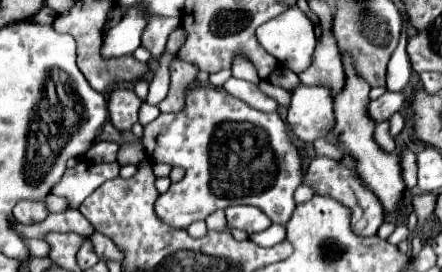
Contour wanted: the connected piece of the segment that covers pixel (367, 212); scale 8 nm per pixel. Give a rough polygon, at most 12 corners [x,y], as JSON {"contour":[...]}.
{"contour":[[314,157],[302,183],[350,209],[356,235],[376,235],[382,205],[338,161]]}

